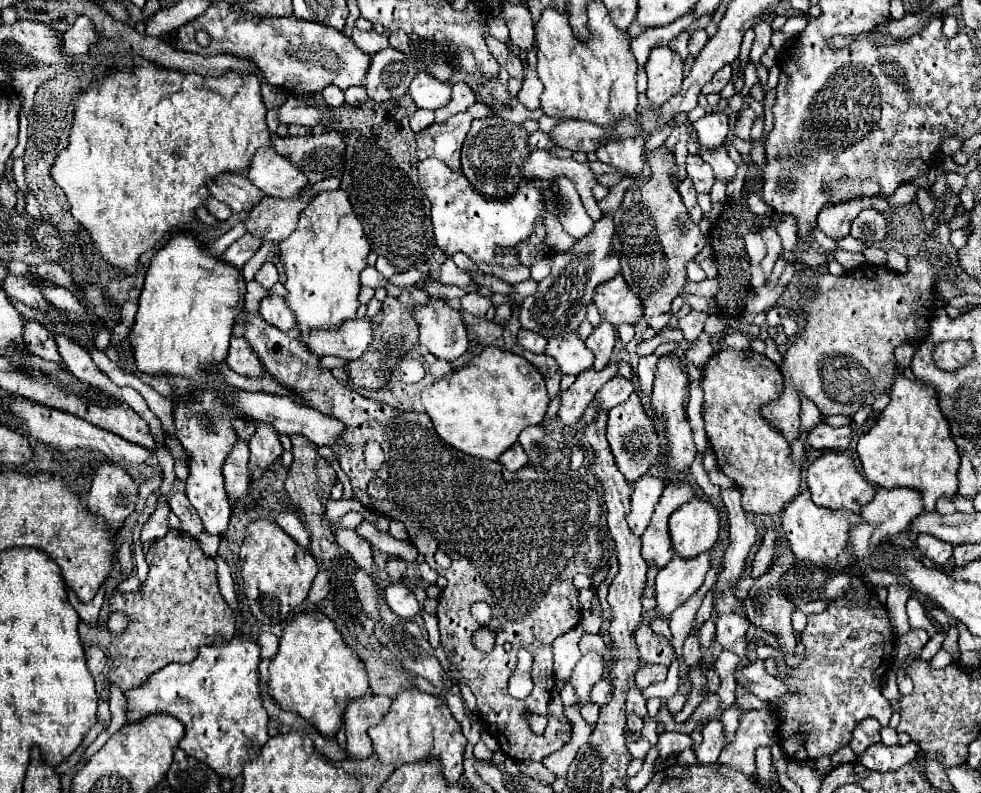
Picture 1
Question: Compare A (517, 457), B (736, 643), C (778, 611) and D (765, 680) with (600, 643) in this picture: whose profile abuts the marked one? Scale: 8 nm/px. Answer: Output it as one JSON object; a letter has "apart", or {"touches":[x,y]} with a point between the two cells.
{"A":"apart","B":"apart","C":"apart","D":"apart"}

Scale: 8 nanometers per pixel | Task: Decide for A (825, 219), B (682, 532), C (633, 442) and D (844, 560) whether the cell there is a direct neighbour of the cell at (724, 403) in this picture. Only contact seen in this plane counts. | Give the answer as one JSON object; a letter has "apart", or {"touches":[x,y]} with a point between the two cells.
{"A":"apart","B":"apart","C":"apart","D":{"touches":[788,503]}}

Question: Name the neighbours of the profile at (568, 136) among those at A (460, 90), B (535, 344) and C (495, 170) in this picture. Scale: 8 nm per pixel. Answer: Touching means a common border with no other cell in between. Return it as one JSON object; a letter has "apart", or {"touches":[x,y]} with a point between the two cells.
{"A":"apart","B":"apart","C":"apart"}

